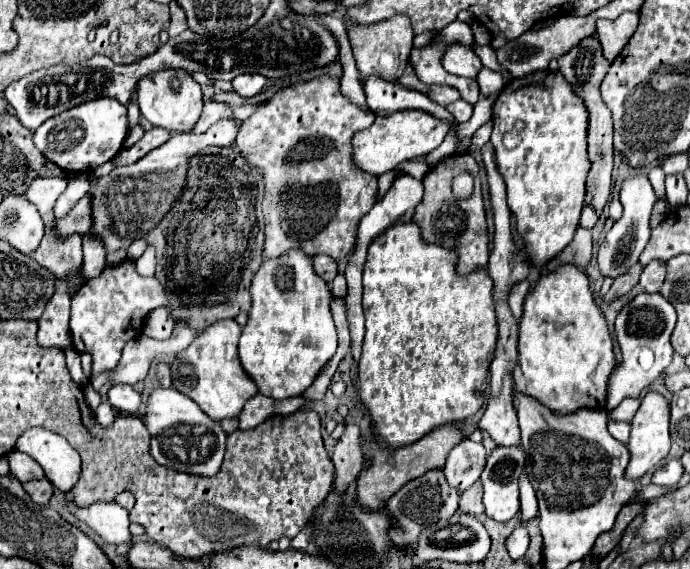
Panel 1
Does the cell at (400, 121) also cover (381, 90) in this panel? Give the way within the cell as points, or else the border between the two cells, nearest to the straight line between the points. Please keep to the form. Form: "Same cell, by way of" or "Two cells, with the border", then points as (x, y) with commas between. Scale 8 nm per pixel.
Two cells, with the border (377, 117), (391, 116), (394, 112), (404, 110), (417, 110), (454, 126)

